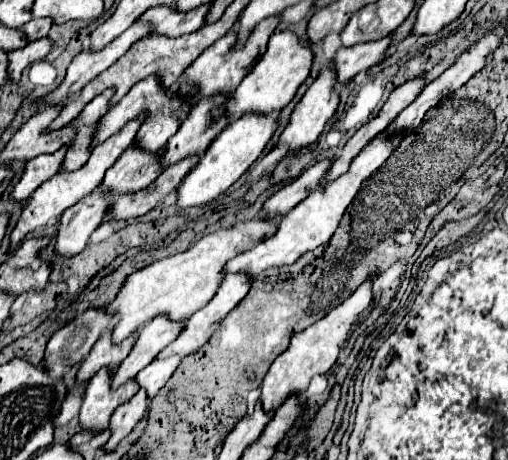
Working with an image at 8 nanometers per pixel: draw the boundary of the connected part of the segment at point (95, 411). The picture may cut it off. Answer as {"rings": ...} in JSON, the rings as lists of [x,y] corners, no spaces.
{"rings":[[[105,369],[99,371],[87,383],[87,389],[83,395],[83,405],[81,405],[81,415],[79,415],[79,423],[81,423],[83,431],[107,429],[109,417],[113,415],[113,411],[119,405],[127,403],[139,391],[133,381],[127,381],[117,391],[111,391],[109,383],[111,383],[111,375]]]}

